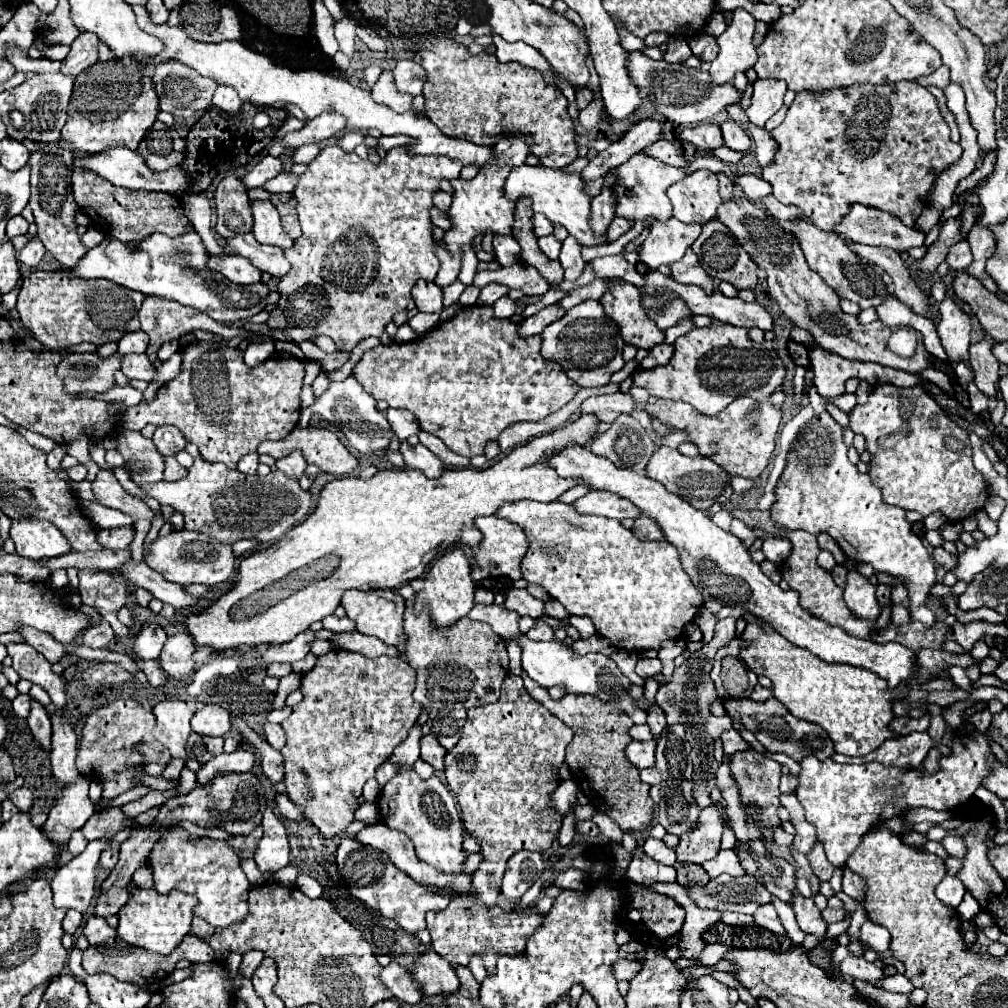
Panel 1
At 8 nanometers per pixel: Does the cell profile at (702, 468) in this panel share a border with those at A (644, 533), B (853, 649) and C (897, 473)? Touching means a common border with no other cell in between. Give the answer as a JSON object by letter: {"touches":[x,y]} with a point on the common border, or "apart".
{"A":"apart","B":{"touches":[675,493]},"C":"apart"}

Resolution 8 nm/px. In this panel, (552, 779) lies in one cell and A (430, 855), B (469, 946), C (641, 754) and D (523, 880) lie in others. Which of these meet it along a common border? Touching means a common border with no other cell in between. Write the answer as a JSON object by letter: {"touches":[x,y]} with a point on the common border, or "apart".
{"A":{"touches":[458,808]},"B":{"touches":[479,901]},"C":"apart","D":{"touches":[508,860]}}

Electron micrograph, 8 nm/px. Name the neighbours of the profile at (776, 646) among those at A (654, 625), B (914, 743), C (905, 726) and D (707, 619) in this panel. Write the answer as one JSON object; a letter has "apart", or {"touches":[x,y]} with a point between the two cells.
{"A":"apart","B":{"touches":[867,753]},"C":{"touches":[890,728]},"D":"apart"}

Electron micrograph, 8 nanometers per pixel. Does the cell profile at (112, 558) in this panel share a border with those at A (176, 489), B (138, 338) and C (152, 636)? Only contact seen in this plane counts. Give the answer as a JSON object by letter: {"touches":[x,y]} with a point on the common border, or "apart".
{"A":"apart","B":"apart","C":"apart"}

